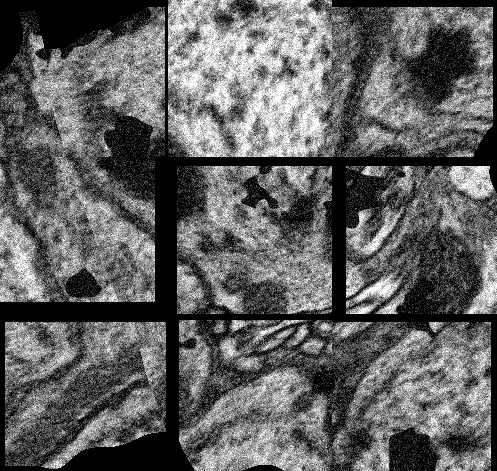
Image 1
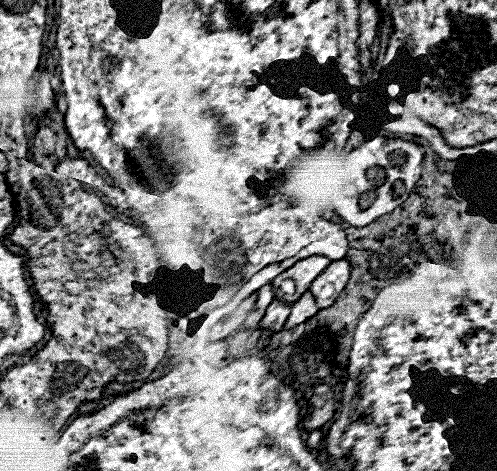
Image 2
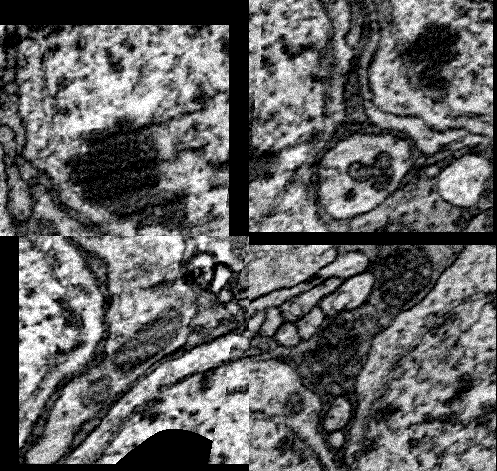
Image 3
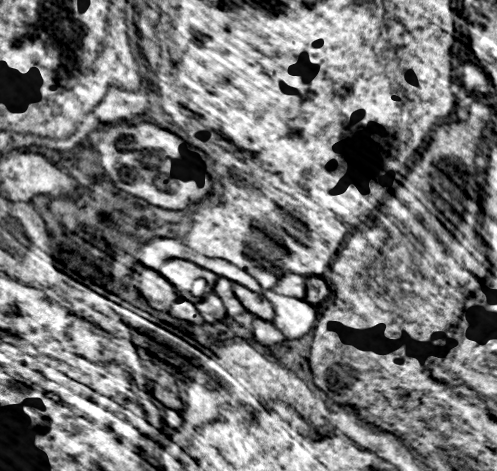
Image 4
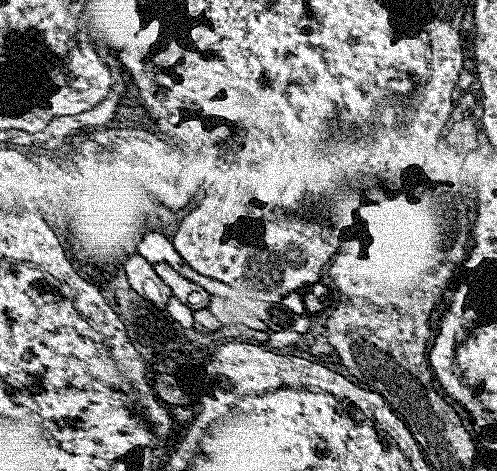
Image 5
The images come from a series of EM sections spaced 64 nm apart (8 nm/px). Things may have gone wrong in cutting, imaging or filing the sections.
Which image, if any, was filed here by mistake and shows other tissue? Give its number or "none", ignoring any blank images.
none

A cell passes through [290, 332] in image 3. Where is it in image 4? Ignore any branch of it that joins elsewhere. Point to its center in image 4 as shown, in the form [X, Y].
[212, 309]

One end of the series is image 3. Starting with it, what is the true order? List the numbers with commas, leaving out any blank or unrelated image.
3, 5, 1, 2, 4

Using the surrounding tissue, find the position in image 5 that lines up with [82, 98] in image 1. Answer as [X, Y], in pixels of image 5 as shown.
[418, 81]

